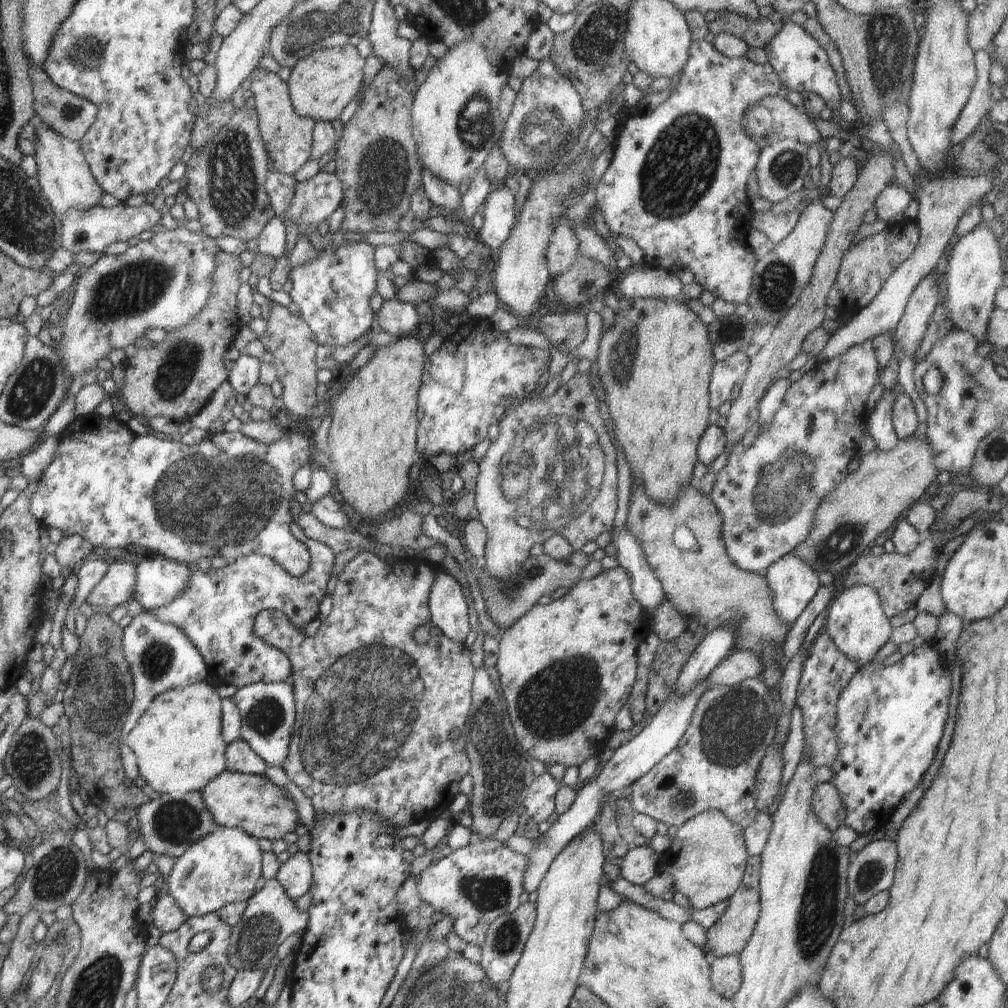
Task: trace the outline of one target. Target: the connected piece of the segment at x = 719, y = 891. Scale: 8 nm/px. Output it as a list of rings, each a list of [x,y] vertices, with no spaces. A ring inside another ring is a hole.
[[[707,810],[690,818],[678,828],[670,847],[660,855],[660,867],[654,878],[642,885],[644,892],[661,898],[669,889],[682,892],[694,909],[714,906],[736,892],[742,882],[749,854],[744,827],[728,820],[719,810]]]

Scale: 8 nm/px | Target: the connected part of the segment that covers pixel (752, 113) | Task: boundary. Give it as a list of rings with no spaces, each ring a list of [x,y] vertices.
[[[780,95],[762,98],[760,102],[748,106],[746,112],[744,112],[744,120],[742,120],[742,122],[744,132],[747,132],[748,136],[750,136],[761,149],[786,138],[802,142],[802,144],[812,147],[818,145],[818,141],[823,137],[815,123],[801,112],[801,110],[798,110],[798,108],[792,105],[787,98]]]

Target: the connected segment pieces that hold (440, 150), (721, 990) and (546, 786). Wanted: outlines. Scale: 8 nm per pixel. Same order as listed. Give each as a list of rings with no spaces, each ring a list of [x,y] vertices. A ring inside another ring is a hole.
[[[462,40],[438,58],[436,64],[427,70],[424,83],[417,87],[411,106],[411,128],[417,155],[421,166],[428,168],[434,176],[454,187],[472,175],[488,158],[488,152],[499,142],[499,135],[504,127],[504,120],[499,115],[498,102],[502,88],[507,85],[508,74],[490,64],[486,50],[476,40]]]
[[[718,956],[711,958],[711,982],[720,996],[733,1000],[742,984],[742,970],[739,956]]]
[[[548,770],[540,776],[534,776],[530,782],[530,786],[525,791],[526,798],[523,800],[523,805],[536,822],[547,821],[554,814],[554,798],[559,786],[560,784],[548,773]]]

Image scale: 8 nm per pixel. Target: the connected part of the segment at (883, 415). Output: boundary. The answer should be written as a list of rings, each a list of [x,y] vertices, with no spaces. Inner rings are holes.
[[[899,382],[894,384],[892,390],[884,388],[880,400],[867,417],[867,431],[876,442],[878,450],[882,450],[882,452],[892,450],[901,440],[892,430],[891,411],[896,402],[896,396],[902,394],[902,391],[903,388]]]

